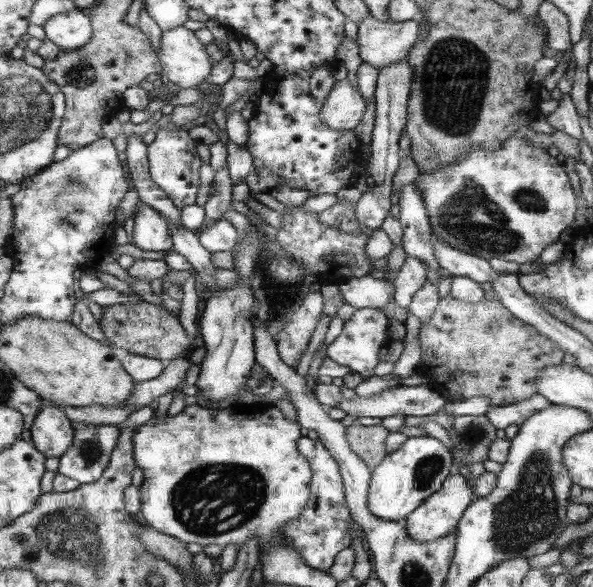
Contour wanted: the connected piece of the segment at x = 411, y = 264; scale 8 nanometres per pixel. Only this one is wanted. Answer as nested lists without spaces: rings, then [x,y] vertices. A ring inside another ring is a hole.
[[[406,256],[402,268],[396,272],[394,282],[394,301],[398,307],[408,309],[414,294],[422,288],[426,282],[426,265],[422,261]]]

